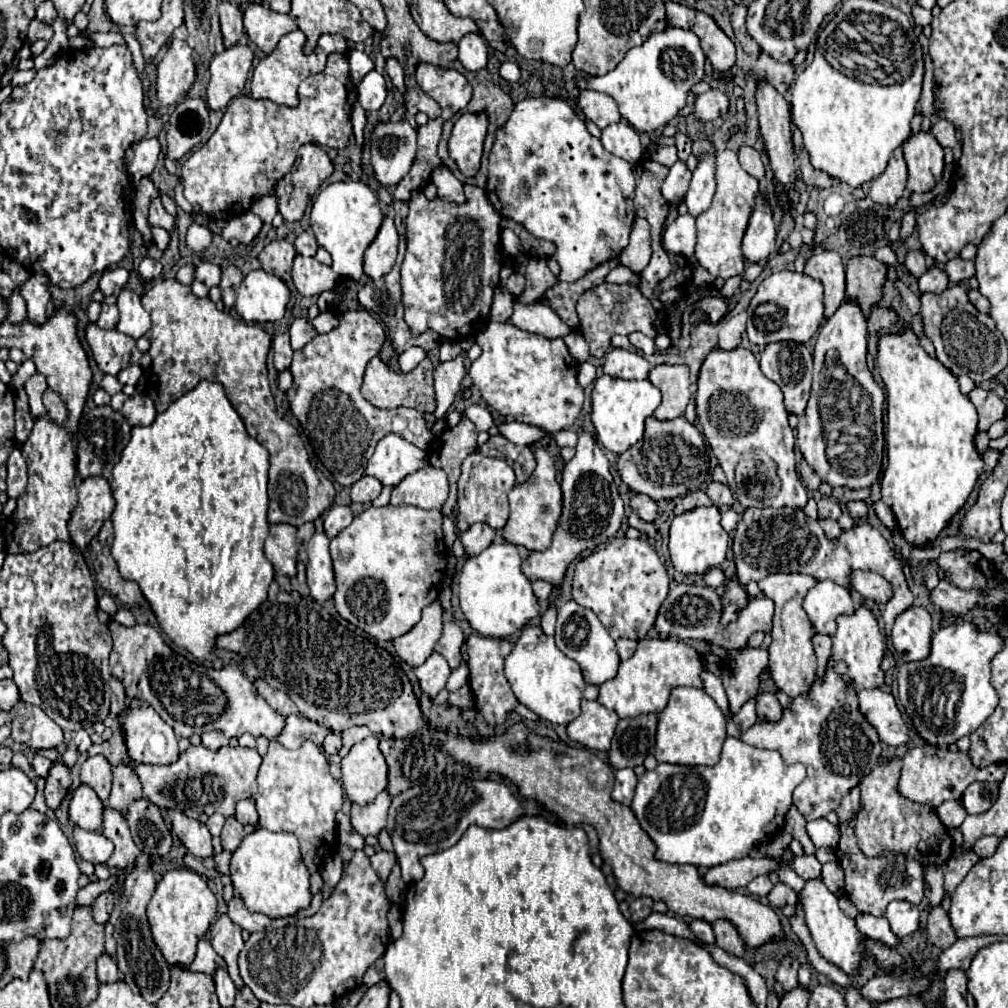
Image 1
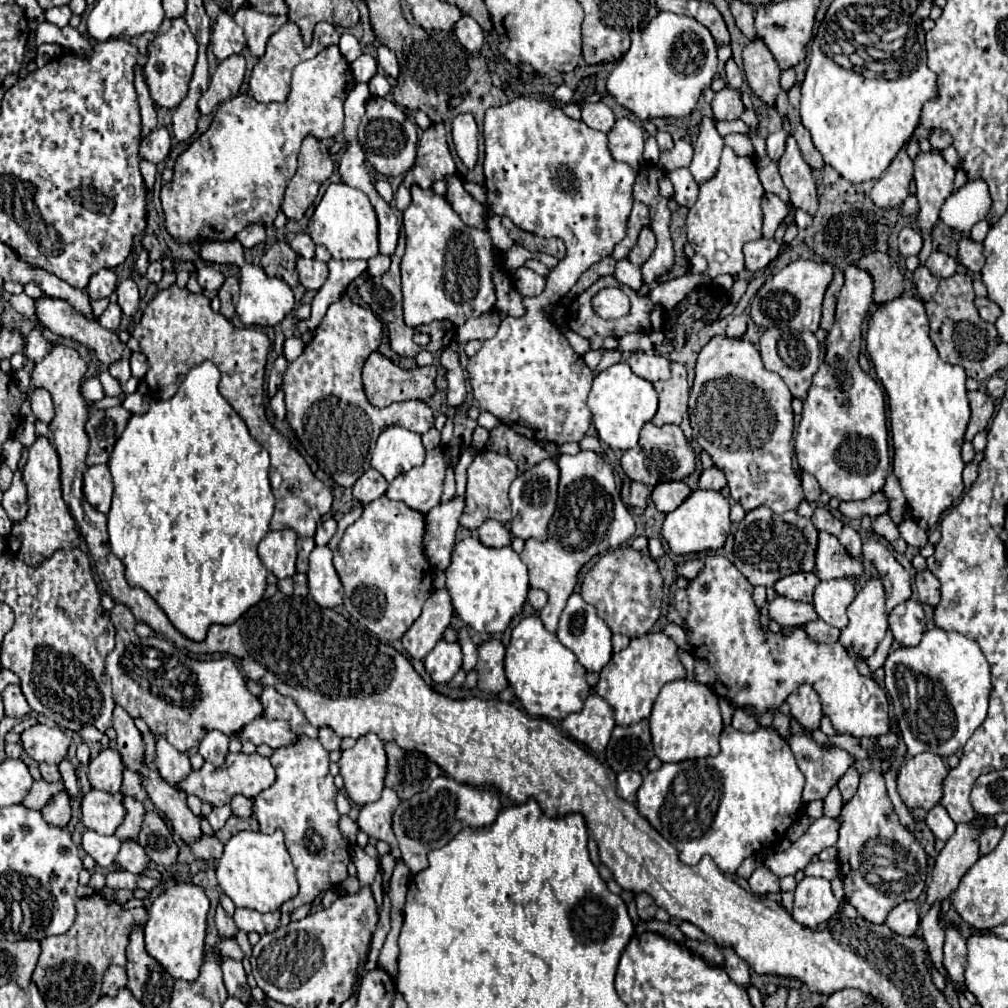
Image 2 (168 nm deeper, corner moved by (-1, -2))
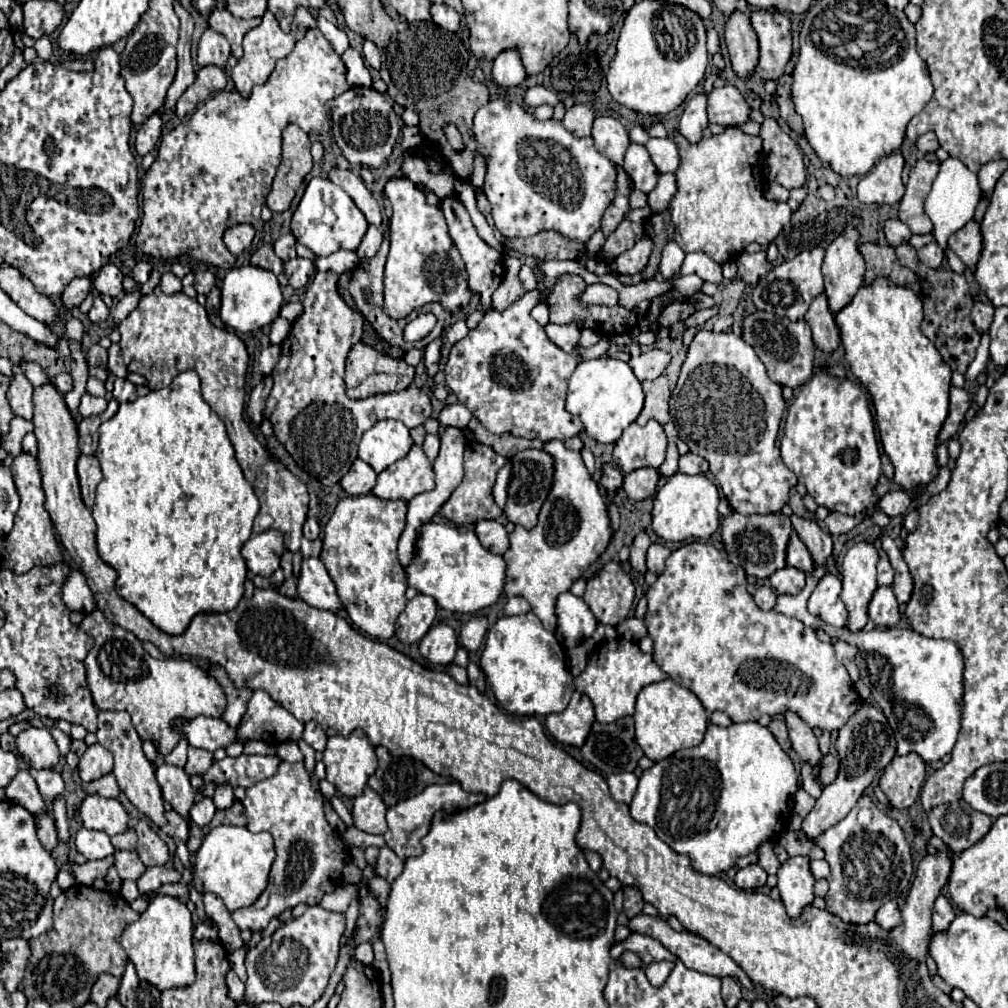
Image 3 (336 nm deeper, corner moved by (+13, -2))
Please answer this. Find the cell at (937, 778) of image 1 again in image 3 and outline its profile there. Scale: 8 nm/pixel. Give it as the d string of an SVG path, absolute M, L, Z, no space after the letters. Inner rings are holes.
M909 753L905 757L895 757L883 769L879 787L893 807L907 809L919 797L925 775L925 761L917 753Z

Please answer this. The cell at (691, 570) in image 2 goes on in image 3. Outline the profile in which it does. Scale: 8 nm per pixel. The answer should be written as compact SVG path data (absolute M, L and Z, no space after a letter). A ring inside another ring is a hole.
M653 543L647 549L647 569L655 575L659 575L665 569L665 559L671 555L671 549L661 543Z

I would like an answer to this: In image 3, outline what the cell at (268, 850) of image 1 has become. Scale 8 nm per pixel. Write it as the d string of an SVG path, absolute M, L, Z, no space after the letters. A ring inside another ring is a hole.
M219 825L203 837L197 851L195 875L203 883L205 893L215 893L223 899L229 913L253 905L269 881L269 869L275 859L273 837L269 833L251 833L247 827Z

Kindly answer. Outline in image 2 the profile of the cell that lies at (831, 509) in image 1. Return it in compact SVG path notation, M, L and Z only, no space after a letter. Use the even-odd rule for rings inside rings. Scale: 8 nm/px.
M817 507L813 517L811 517L813 525L819 529L819 531L829 531L833 535L839 535L841 529L843 529L843 523L841 519L837 519L827 507Z

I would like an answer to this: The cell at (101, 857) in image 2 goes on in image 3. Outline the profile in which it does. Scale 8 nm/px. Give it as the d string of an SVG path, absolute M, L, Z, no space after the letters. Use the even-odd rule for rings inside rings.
M79 829L75 835L75 845L77 851L85 859L105 859L115 853L109 835L105 831L89 831L89 829Z

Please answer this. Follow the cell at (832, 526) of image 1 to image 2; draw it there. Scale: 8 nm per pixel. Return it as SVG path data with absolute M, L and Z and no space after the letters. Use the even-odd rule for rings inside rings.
M827 531L819 533L817 547L817 577L819 579L839 579L839 577L855 577L863 575L863 563L851 557L839 539Z

